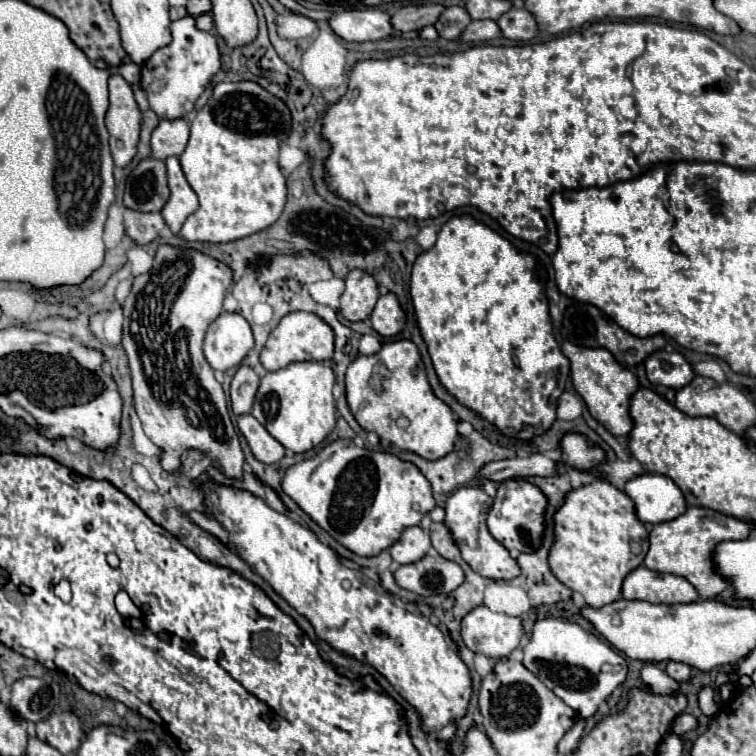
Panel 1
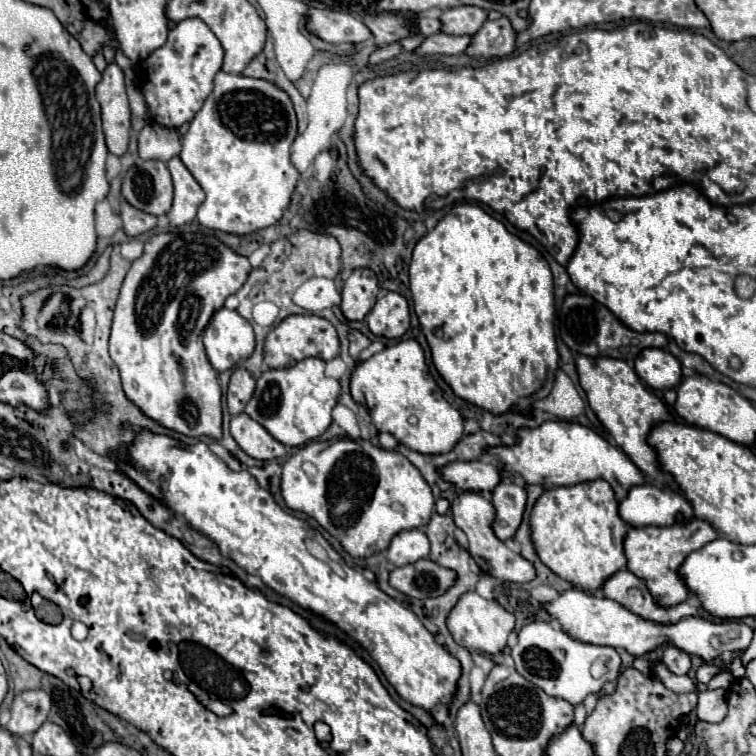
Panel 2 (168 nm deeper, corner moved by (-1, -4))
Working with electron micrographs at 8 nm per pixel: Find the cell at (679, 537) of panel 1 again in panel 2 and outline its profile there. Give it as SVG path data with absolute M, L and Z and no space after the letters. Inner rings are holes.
M692 518L690 522L678 522L672 526L630 528L626 534L626 542L624 542L624 550L626 550L626 558L628 558L628 570L646 582L648 590L652 592L654 600L660 606L674 606L674 604L686 602L692 592L688 590L688 586L682 580L678 570L690 552L700 550L702 546L716 540L718 536L720 536L718 530L700 518Z

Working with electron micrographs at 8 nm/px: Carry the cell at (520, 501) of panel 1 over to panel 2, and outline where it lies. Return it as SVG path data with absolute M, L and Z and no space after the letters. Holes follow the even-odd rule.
M500 482L492 490L492 504L496 508L496 518L492 524L492 530L498 540L508 542L514 538L516 530L520 528L524 510L526 510L526 490L522 486L516 486L514 482Z

